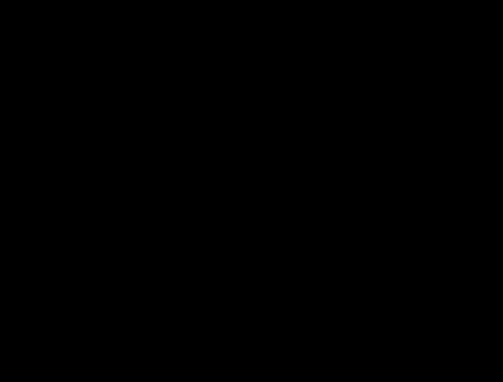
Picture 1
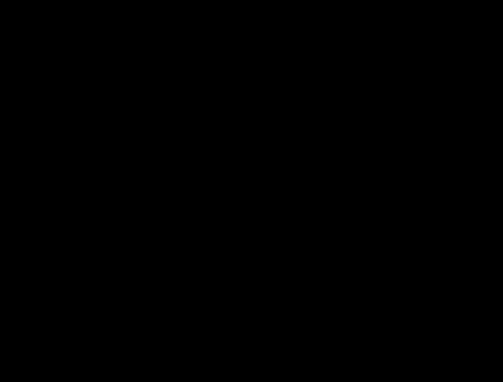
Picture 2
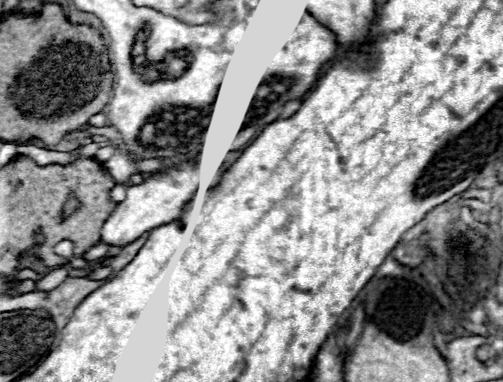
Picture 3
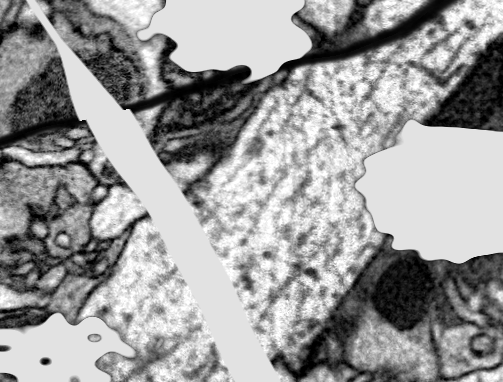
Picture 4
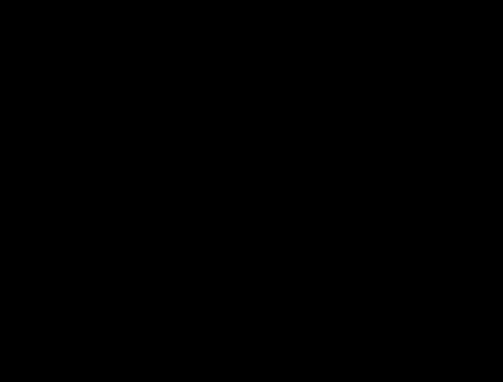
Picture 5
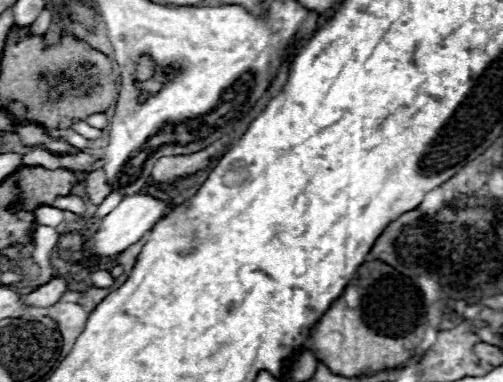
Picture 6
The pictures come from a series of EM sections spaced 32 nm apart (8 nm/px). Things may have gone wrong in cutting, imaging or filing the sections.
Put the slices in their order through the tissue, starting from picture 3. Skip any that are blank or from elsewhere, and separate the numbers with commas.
3, 4, 6

